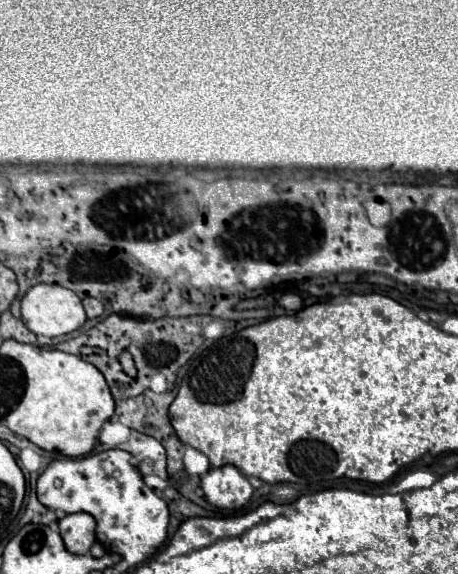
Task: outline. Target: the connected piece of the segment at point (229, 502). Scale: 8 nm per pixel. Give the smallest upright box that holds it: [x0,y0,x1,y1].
[200,466,252,510]

